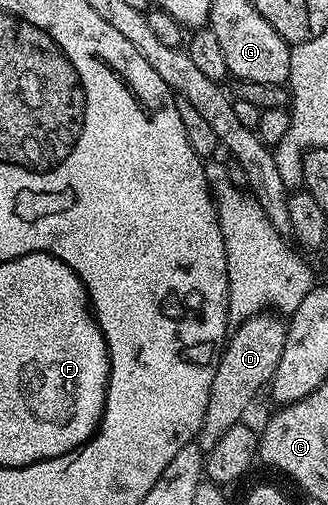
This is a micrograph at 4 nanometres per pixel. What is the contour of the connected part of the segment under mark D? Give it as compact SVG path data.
M273 313L252 315L247 321L238 323L232 328L222 350L219 365L215 369L215 377L211 381L207 413L203 417L199 436L202 451L208 453L215 445L215 441L219 441L219 437L223 437L227 429L231 429L231 425L240 423L246 418L245 410L252 405L257 390L272 380L279 365L279 357L283 357L286 330L286 320Z

